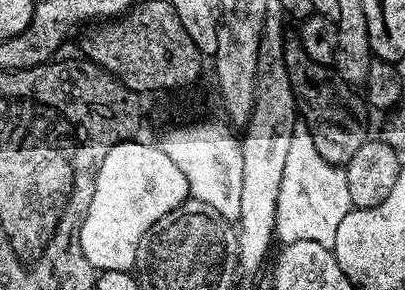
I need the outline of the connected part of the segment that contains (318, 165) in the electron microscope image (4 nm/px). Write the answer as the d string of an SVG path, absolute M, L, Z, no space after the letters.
M296 123L292 141L289 142L288 157L285 158L281 192L277 200L276 239L283 244L294 241L321 242L326 248L332 249L336 242L337 229L345 214L352 208L354 206L344 167L332 164L324 156L306 123Z

